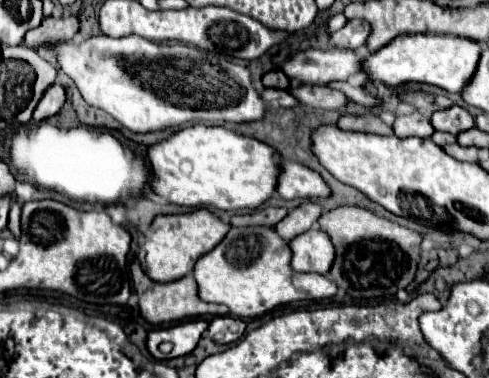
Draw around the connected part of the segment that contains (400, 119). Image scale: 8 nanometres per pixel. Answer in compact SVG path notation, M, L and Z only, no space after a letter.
M412 111L410 115L398 115L394 121L394 133L398 137L430 137L434 133L434 127L428 117L424 117L418 111Z

